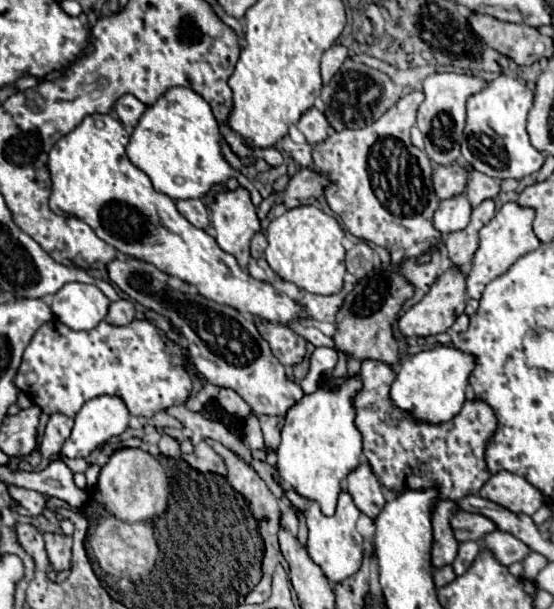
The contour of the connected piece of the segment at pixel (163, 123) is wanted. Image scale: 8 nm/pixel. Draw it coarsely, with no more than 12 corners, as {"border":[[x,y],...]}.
{"border":[[193,89],[147,107],[127,157],[171,199],[233,177],[219,123]]}

